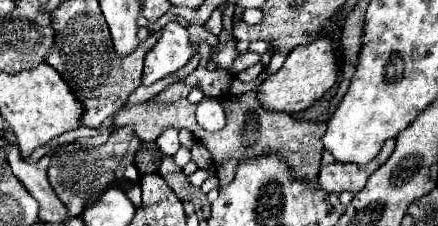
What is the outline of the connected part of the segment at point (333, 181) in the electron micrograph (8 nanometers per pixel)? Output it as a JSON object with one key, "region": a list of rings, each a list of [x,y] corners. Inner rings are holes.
{"region":[[[387,140],[381,148],[381,152],[365,166],[357,166],[357,164],[341,164],[341,162],[333,162],[333,164],[327,164],[327,166],[321,166],[319,170],[319,186],[325,190],[325,192],[353,192],[357,194],[359,190],[363,190],[367,178],[391,156],[395,148],[395,142],[393,140]]]}

